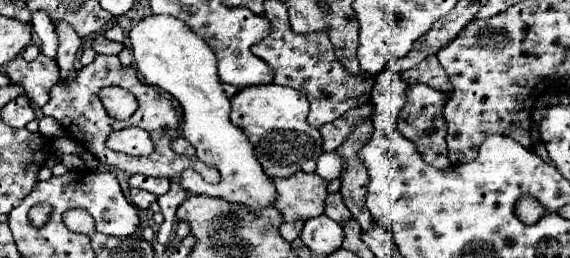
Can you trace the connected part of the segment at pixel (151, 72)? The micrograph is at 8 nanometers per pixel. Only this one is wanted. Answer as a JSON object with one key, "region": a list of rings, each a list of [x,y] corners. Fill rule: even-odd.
{"region":[[[173,16],[143,18],[131,30],[131,48],[135,52],[137,70],[147,82],[169,92],[183,108],[181,134],[197,150],[197,158],[221,172],[219,184],[195,184],[195,170],[183,170],[179,184],[193,196],[223,198],[231,204],[243,204],[249,210],[273,206],[277,190],[273,180],[263,172],[249,138],[229,118],[229,98],[221,86],[217,58],[203,38]]]}

